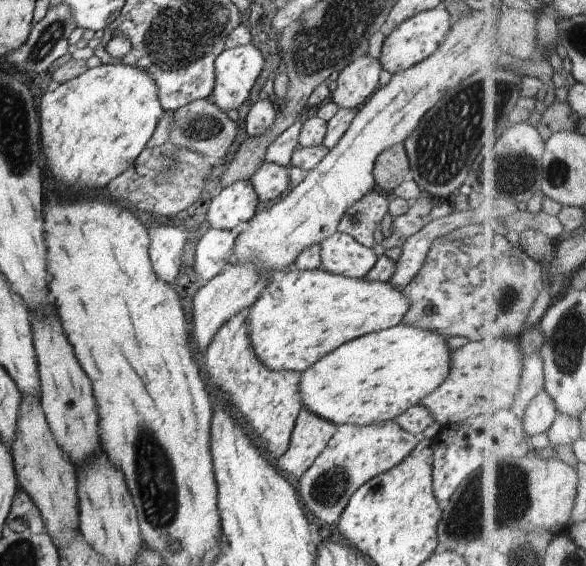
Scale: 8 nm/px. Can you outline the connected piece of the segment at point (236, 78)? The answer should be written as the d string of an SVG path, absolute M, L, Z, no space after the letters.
M252 43L246 47L225 48L214 61L214 105L228 112L245 103L263 72L264 61L260 49Z

